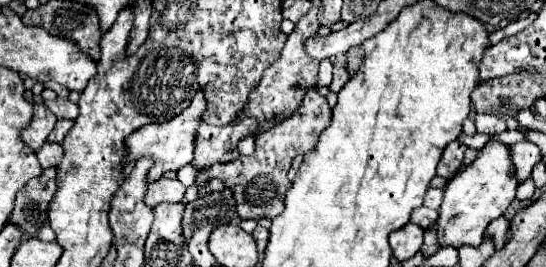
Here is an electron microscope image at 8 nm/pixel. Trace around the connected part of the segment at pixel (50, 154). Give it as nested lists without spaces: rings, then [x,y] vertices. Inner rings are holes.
[[[47,142],[47,144],[43,144],[41,150],[37,150],[35,154],[37,154],[37,158],[39,158],[41,168],[47,170],[47,168],[55,168],[55,166],[63,160],[65,150],[63,150],[63,146],[57,144],[57,142]]]

